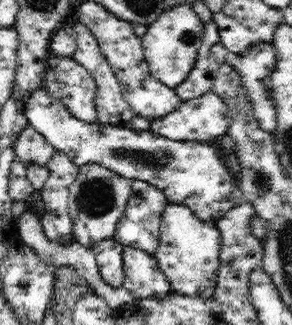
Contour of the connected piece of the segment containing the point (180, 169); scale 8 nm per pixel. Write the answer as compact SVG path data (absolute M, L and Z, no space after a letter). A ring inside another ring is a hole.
M45 86L35 90L33 96L25 100L23 111L29 125L45 137L55 151L66 154L78 167L97 163L125 178L153 184L164 191L169 204L184 205L200 220L216 222L225 216L225 212L245 202L239 180L234 180L234 174L222 160L223 151L217 145L169 140L149 130L135 132L79 120Z

